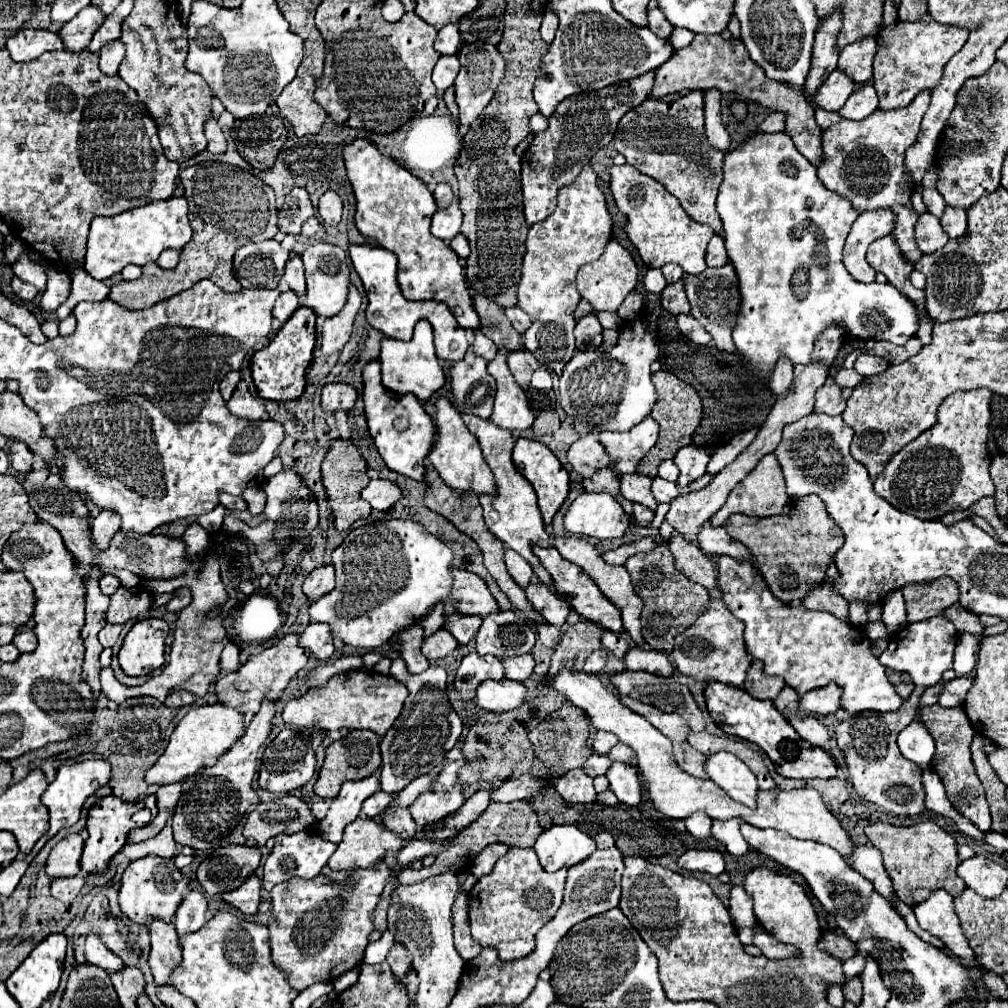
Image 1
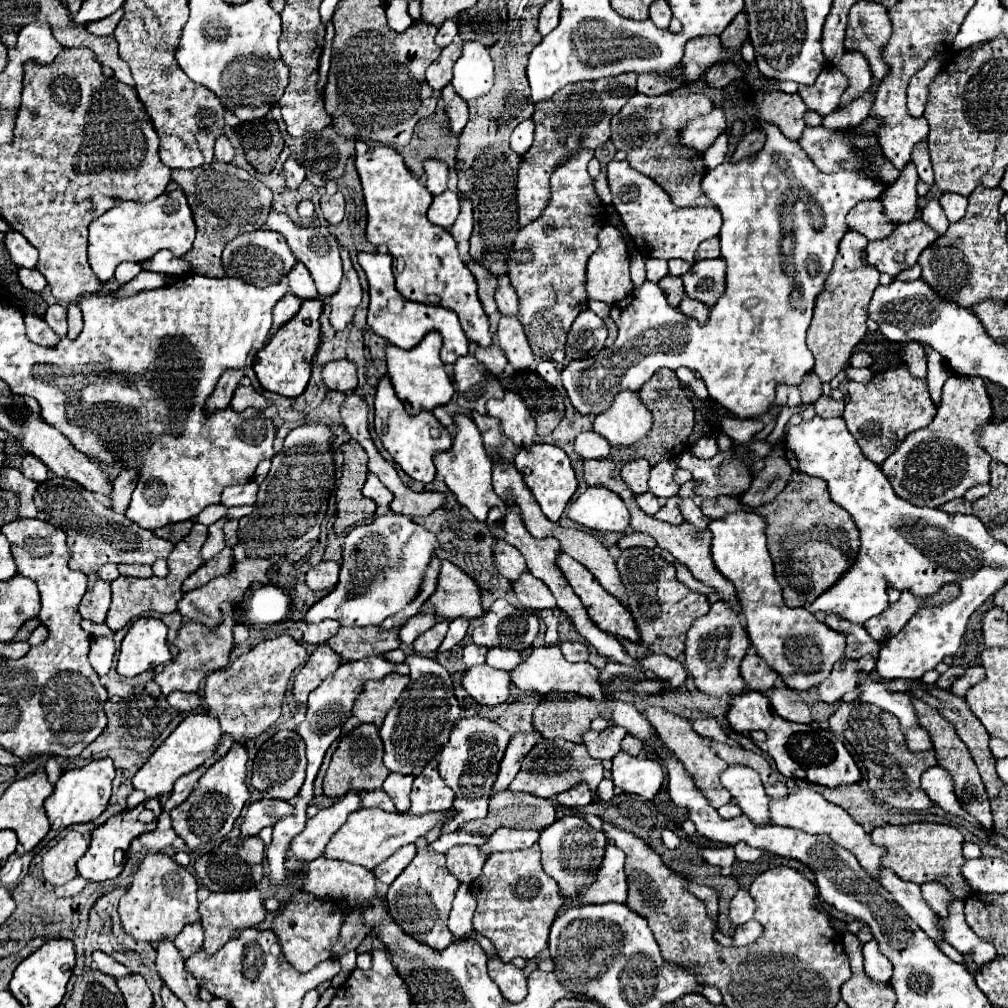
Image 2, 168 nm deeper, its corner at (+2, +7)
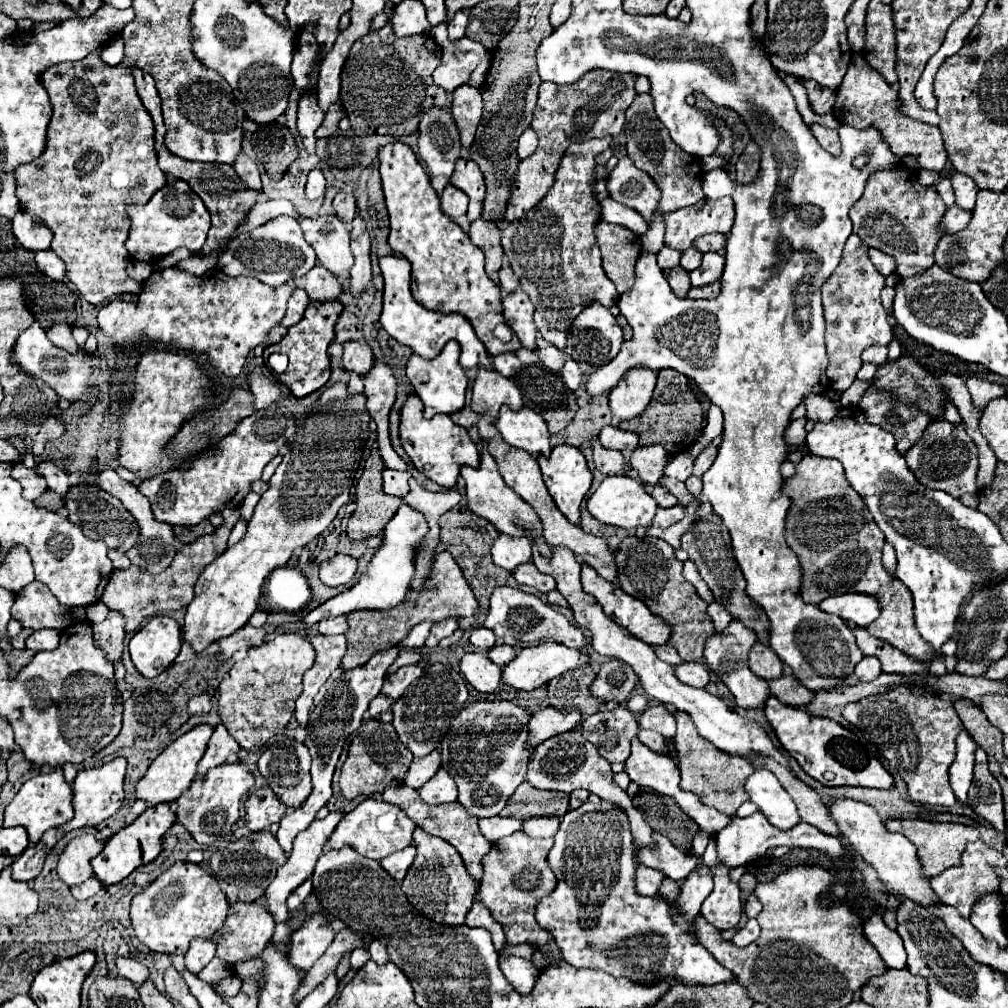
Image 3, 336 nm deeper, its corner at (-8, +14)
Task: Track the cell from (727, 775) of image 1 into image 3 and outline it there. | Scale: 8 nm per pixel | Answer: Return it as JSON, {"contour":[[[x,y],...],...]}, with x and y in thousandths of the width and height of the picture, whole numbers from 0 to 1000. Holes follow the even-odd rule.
{"contour":[[[749,763],[745,771],[739,773],[739,785],[743,795],[747,795],[761,814],[771,822],[785,822],[795,814],[787,793],[765,765]]]}

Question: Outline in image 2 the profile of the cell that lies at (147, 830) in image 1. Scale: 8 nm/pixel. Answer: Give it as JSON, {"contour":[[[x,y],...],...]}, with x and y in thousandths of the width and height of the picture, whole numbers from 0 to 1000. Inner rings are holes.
{"contour":[[[193,764],[193,766],[188,766],[188,770],[180,770],[180,774],[174,776],[174,782],[172,782],[172,786],[170,786],[170,792],[168,792],[166,798],[162,800],[162,806],[164,806],[164,808],[166,808],[172,800],[176,800],[178,796],[182,796],[182,794],[193,784],[195,774],[197,774],[199,768],[201,768],[199,764]]]}

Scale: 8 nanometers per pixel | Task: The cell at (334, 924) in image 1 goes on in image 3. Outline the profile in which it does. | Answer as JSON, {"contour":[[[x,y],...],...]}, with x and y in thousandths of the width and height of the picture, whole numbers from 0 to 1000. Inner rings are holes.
{"contour":[[[320,906],[307,908],[301,914],[301,918],[293,922],[289,928],[289,941],[287,941],[289,955],[301,963],[309,961],[309,957],[328,938],[330,930],[332,924],[328,920],[328,914]]]}

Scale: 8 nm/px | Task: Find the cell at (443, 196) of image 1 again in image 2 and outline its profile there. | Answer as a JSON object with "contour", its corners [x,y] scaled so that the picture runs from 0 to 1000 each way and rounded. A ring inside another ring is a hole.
{"contour":[[[424,157],[420,161],[420,167],[422,167],[422,175],[424,175],[424,188],[434,194],[438,190],[443,188],[443,163],[434,159],[434,157]]]}

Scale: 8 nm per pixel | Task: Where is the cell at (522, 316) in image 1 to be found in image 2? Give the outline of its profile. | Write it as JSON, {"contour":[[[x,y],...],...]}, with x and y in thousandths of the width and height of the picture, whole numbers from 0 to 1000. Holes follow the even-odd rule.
{"contour":[[[499,280],[497,284],[493,284],[491,300],[493,300],[493,306],[495,306],[495,310],[497,310],[497,312],[501,312],[501,313],[513,313],[515,298],[513,298],[511,286],[509,286],[507,282]]]}

